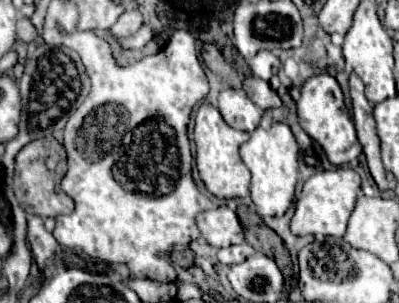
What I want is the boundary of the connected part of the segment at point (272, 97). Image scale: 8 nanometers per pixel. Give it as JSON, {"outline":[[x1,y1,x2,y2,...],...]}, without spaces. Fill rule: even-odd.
{"outline":[[246,77,244,79,244,91,246,95,262,109,272,109,272,107,280,107,282,101,278,97,278,93,270,87,268,81,258,79,258,77]]}

